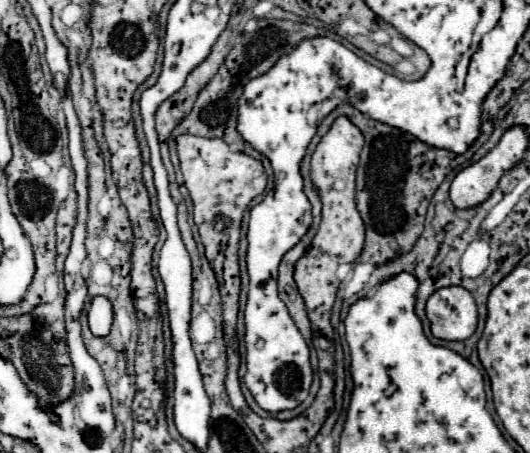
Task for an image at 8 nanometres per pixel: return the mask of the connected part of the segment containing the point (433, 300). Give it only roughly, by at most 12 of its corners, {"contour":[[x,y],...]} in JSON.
{"contour":[[462,289],[426,303],[432,333],[462,341],[476,331],[476,303]]}

